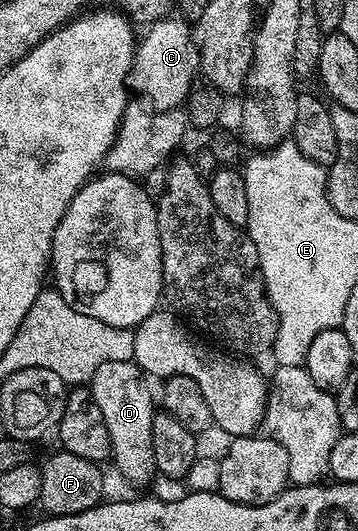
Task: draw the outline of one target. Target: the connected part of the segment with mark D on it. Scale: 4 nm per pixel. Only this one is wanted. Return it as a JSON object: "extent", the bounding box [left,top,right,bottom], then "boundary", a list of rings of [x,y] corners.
{"extent":[90,361,156,486],"boundary":[[[133,361],[105,362],[90,381],[92,398],[102,411],[110,434],[112,464],[121,476],[132,484],[142,486],[155,477],[153,452],[153,416],[156,407],[145,384],[143,373]]]}

